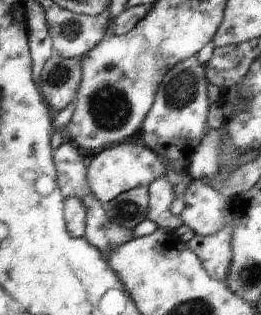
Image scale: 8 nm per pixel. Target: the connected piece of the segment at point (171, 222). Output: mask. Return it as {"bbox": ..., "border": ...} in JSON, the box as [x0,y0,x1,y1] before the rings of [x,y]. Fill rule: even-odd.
{"bbox":[147,176,184,234],"border":[[[166,176],[153,180],[149,187],[149,206],[147,206],[147,220],[155,227],[161,228],[165,233],[172,234],[184,222],[180,216],[173,216],[170,208],[176,193],[174,187]]]}

